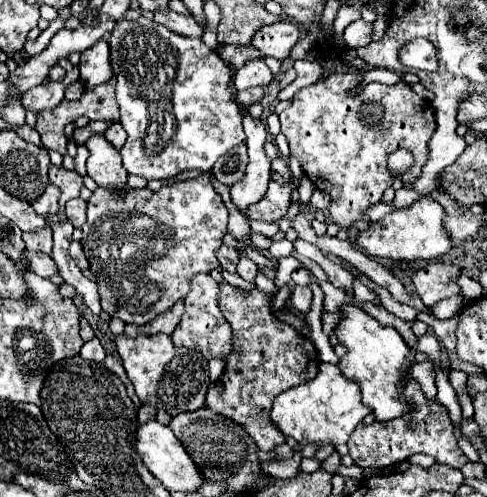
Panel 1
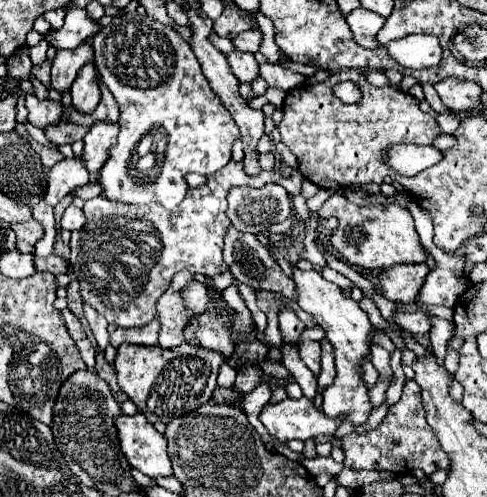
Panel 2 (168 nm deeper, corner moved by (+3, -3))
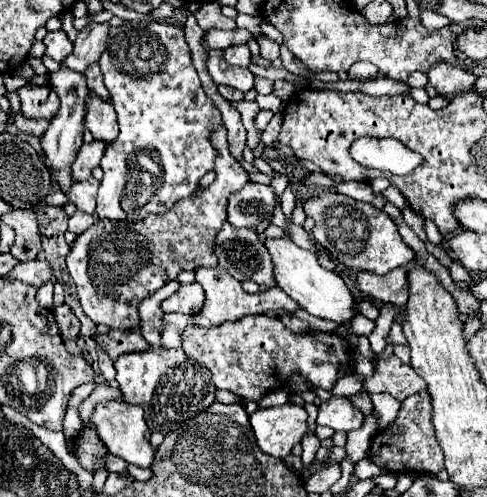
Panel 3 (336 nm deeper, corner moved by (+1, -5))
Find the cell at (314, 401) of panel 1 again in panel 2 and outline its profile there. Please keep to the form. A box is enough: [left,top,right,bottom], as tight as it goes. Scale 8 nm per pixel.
[260,396,342,442]

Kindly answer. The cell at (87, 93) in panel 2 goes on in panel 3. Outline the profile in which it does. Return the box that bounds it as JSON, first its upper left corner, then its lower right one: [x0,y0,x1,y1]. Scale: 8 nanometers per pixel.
[40,64,88,194]

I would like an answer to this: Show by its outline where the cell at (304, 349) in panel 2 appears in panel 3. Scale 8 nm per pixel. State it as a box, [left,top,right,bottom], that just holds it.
[182,314,354,402]

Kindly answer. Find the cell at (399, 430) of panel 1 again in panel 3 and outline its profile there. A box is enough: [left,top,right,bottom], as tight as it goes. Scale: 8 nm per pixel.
[368,390,444,474]

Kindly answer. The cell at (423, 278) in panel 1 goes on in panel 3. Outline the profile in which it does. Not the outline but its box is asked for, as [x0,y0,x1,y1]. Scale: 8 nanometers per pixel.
[356,268,408,308]

